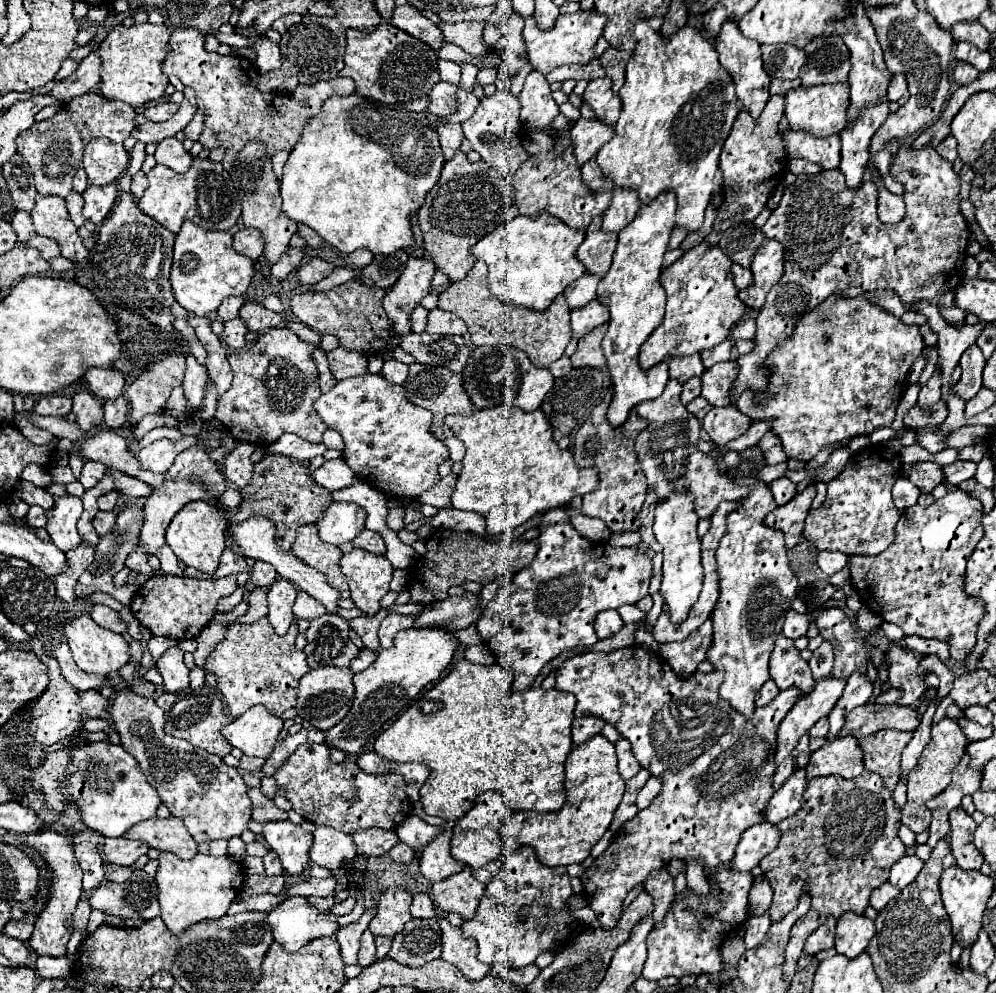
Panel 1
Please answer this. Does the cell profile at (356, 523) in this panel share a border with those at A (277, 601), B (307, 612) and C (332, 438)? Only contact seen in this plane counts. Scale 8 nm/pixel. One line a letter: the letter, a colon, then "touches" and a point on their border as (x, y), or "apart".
A: apart
B: apart
C: apart

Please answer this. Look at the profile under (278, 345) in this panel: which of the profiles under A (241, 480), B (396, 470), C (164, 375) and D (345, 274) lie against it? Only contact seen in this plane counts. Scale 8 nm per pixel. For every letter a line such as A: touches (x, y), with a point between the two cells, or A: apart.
A: touches (247, 442)
B: touches (318, 413)
C: apart
D: apart

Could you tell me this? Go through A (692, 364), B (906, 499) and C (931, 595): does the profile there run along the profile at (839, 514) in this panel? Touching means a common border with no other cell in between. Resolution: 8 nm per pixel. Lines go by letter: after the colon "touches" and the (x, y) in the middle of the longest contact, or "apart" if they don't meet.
A: apart
B: touches (891, 494)
C: touches (885, 548)

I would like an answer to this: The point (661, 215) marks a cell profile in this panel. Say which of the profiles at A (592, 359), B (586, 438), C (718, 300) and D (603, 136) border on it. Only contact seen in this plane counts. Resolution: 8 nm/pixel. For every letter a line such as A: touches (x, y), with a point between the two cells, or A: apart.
A: touches (601, 345)
B: touches (623, 422)
C: touches (655, 328)
D: apart

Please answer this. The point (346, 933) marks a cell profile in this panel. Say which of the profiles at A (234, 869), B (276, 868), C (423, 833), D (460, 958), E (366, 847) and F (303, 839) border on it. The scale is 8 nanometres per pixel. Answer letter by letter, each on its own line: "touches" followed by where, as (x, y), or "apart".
A: apart
B: apart
C: apart
D: apart
E: apart
F: apart

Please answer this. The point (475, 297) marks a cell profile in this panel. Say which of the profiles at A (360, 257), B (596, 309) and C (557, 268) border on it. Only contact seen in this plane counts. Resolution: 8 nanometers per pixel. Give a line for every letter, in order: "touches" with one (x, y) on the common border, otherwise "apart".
A: apart
B: touches (570, 323)
C: touches (508, 301)

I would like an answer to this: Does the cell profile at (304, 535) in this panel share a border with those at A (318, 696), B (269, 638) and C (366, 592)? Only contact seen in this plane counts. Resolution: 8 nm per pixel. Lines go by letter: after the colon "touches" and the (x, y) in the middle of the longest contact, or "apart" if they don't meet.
A: apart
B: apart
C: touches (343, 572)

